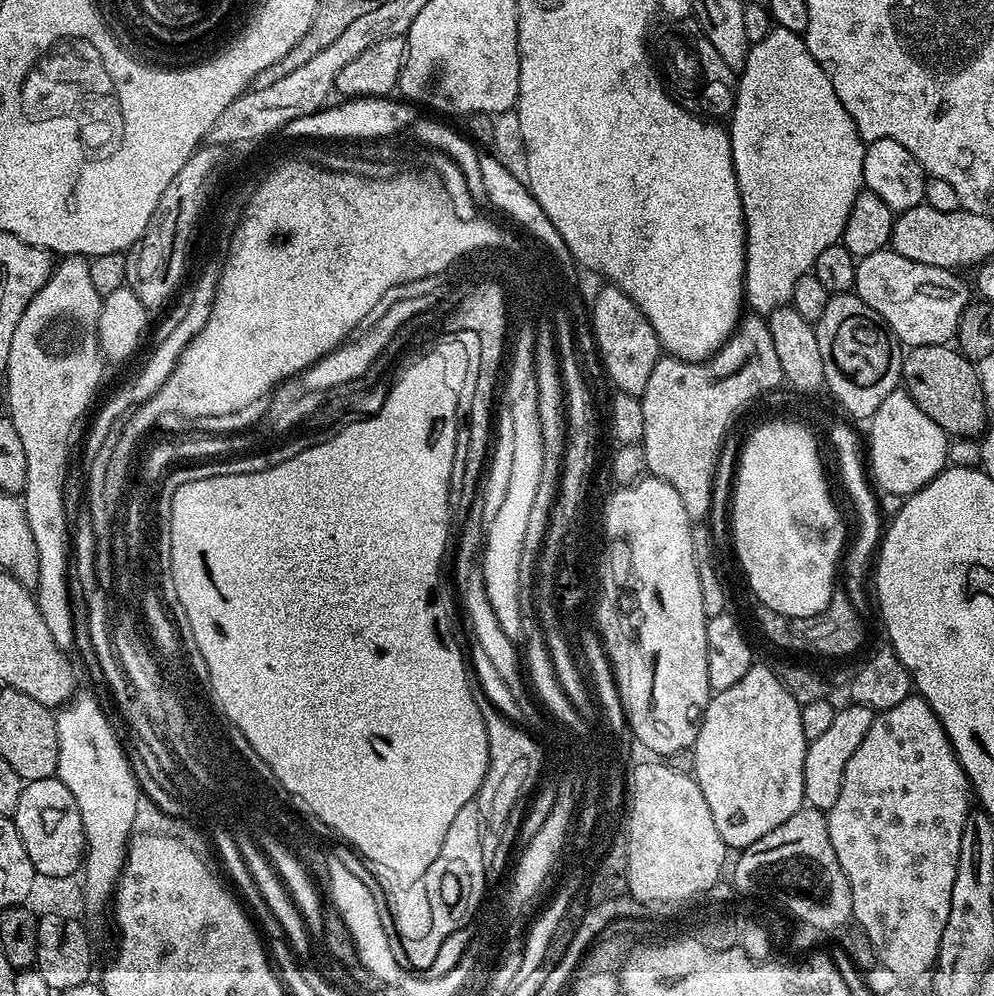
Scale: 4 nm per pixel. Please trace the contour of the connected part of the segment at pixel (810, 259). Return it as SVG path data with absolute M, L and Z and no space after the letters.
M773 27L762 38L762 42L751 45L746 58L746 66L738 74L738 83L734 93L734 103L730 113L730 127L728 137L732 147L732 161L734 162L734 174L738 182L738 194L742 198L742 210L744 211L744 294L746 304L753 313L767 314L776 308L785 307L791 301L794 294L794 285L798 278L809 275L815 269L818 254L826 250L826 246L837 243L843 237L846 218L850 218L850 206L854 206L854 198L864 188L864 149L866 141L858 134L854 126L854 118L846 114L846 106L834 94L834 86L828 75L822 70L822 66L810 54L808 47L804 45L803 35L791 32L785 28Z

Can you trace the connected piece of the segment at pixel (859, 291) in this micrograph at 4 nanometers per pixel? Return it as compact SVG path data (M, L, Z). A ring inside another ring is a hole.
M885 250L859 257L856 265L855 295L877 312L897 341L909 349L931 344L948 344L958 330L958 322L970 303L970 284L950 268L926 266Z

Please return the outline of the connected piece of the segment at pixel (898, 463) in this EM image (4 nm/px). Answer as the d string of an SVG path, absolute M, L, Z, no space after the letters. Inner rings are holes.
M903 390L894 391L888 395L886 402L882 402L882 406L878 406L878 410L870 417L868 426L868 436L866 432L866 460L870 465L871 479L881 493L884 491L889 492L892 496L907 498L919 488L931 482L939 472L944 471L948 464L948 445L950 443L948 433L941 430L938 422L934 422L927 416Z

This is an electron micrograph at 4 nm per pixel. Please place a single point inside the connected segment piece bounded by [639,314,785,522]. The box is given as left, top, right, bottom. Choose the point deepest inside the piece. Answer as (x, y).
(688, 405)

